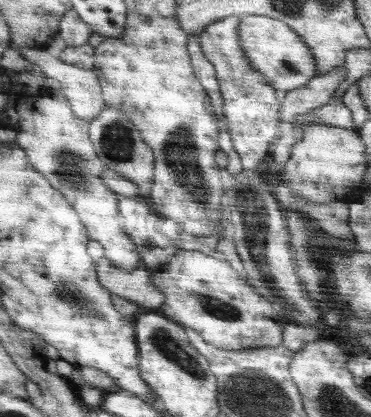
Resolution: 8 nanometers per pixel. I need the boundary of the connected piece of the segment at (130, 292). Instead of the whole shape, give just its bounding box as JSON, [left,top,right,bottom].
[99,259,164,311]

